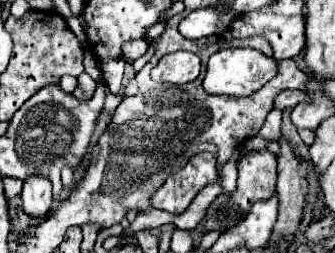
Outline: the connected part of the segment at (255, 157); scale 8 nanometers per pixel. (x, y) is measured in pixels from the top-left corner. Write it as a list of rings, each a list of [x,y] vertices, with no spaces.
[[[253,150],[247,152],[241,160],[239,160],[239,180],[237,180],[237,190],[231,196],[219,194],[217,200],[209,206],[207,216],[203,218],[201,226],[205,230],[217,230],[217,228],[231,228],[235,226],[239,220],[245,218],[245,212],[249,212],[249,208],[253,206],[253,202],[259,200],[267,200],[273,192],[275,192],[275,180],[277,180],[277,156],[273,152],[265,150]]]

